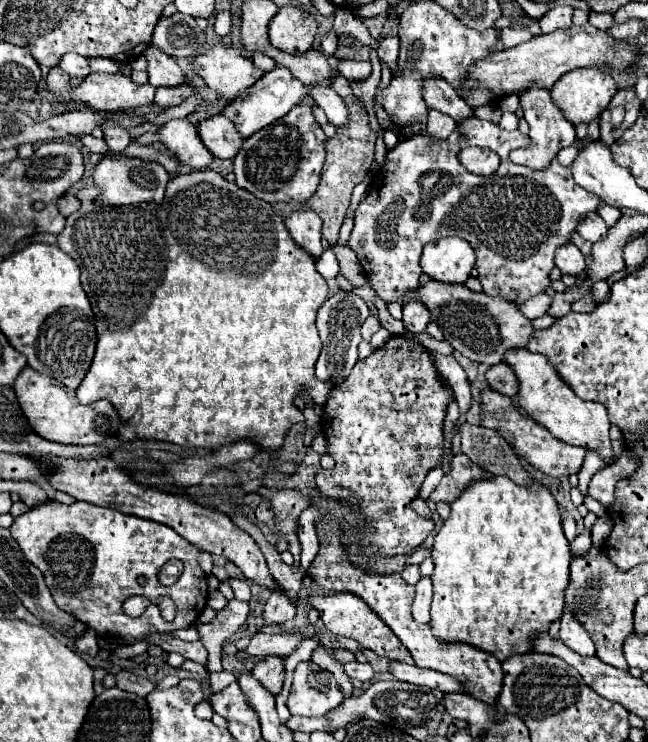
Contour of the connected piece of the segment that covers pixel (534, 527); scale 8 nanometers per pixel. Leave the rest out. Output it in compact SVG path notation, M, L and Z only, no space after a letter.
M494 477L494 479L484 479L476 481L470 487L464 489L464 493L452 503L452 513L450 519L444 521L442 529L434 537L434 547L432 547L432 561L434 561L434 573L432 573L432 583L434 583L434 599L432 599L432 619L430 627L434 635L438 635L438 641L442 643L466 643L472 647L478 647L486 653L492 653L498 661L504 661L512 655L520 653L532 653L532 641L546 633L552 621L558 621L562 617L562 607L564 607L564 589L568 587L568 573L570 573L570 547L568 539L564 537L562 523L560 523L560 511L558 503L552 497L550 489L534 483L532 487L520 487L508 477Z

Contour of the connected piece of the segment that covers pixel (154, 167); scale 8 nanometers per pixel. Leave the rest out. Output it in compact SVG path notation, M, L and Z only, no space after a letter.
M102 157L100 163L94 167L94 185L98 185L102 189L100 203L104 203L104 205L134 205L134 203L142 203L142 201L162 203L168 181L170 181L170 175L156 161Z

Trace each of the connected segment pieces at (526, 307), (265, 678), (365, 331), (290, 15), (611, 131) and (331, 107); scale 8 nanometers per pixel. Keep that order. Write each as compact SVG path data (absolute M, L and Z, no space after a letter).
M538 295L534 299L528 299L528 303L522 303L520 311L524 313L524 317L536 319L540 315L546 315L548 307L550 307L550 297L548 295Z
M270 655L264 661L256 663L252 675L260 685L264 685L264 689L272 691L272 695L276 697L284 687L284 659Z
M370 315L370 319L368 319L368 321L364 321L364 325L362 325L362 339L364 339L366 343L370 343L372 335L374 335L378 329L380 329L378 319L376 319L374 315Z
M282 7L270 21L270 43L290 55L302 55L316 37L316 19L300 7Z
M606 109L606 111L600 115L600 141L606 143L606 147L610 147L614 141L618 141L626 129L628 129L628 127L626 127L624 123L620 123L620 125L614 125L614 123L612 123L612 119L610 119L610 109Z
M312 87L308 95L312 97L312 101L318 107L322 107L326 111L326 117L328 117L328 121L334 127L346 125L346 121L348 121L348 109L346 109L344 101L340 99L340 95L336 91L332 91L330 87Z

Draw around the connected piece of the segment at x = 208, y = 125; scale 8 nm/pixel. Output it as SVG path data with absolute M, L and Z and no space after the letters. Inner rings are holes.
M224 115L202 119L196 127L200 131L200 141L218 159L234 159L234 155L240 151L244 143L236 127Z

